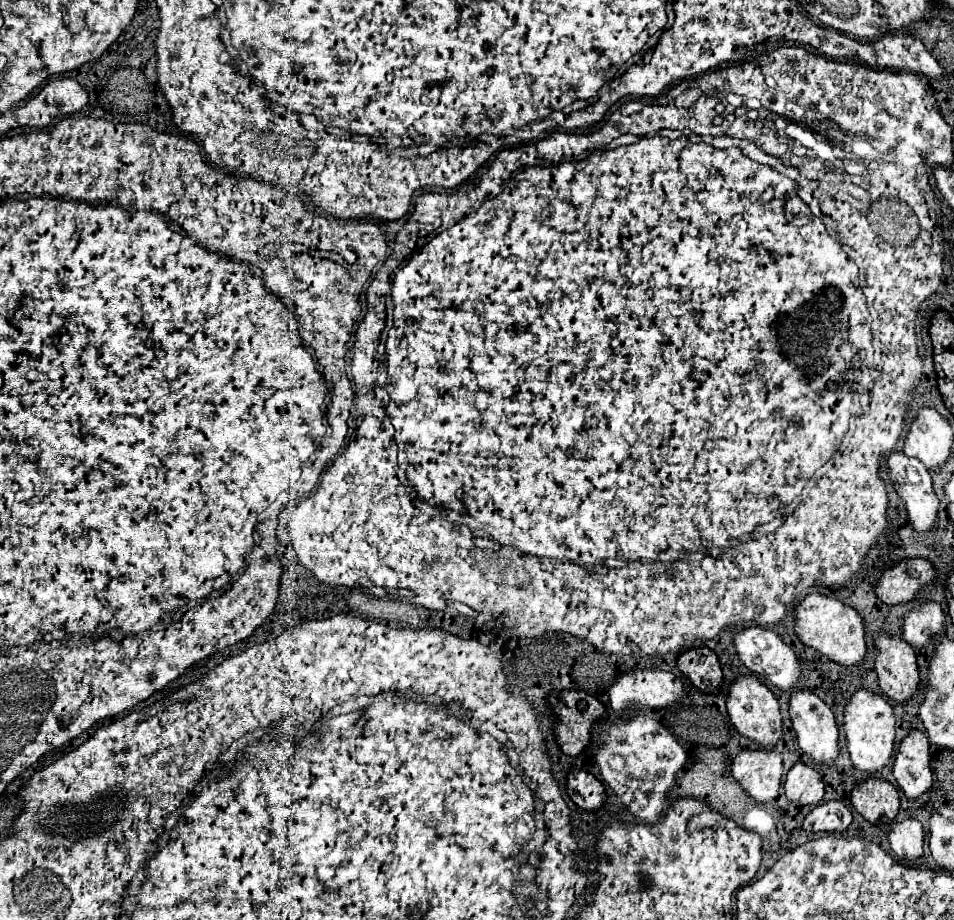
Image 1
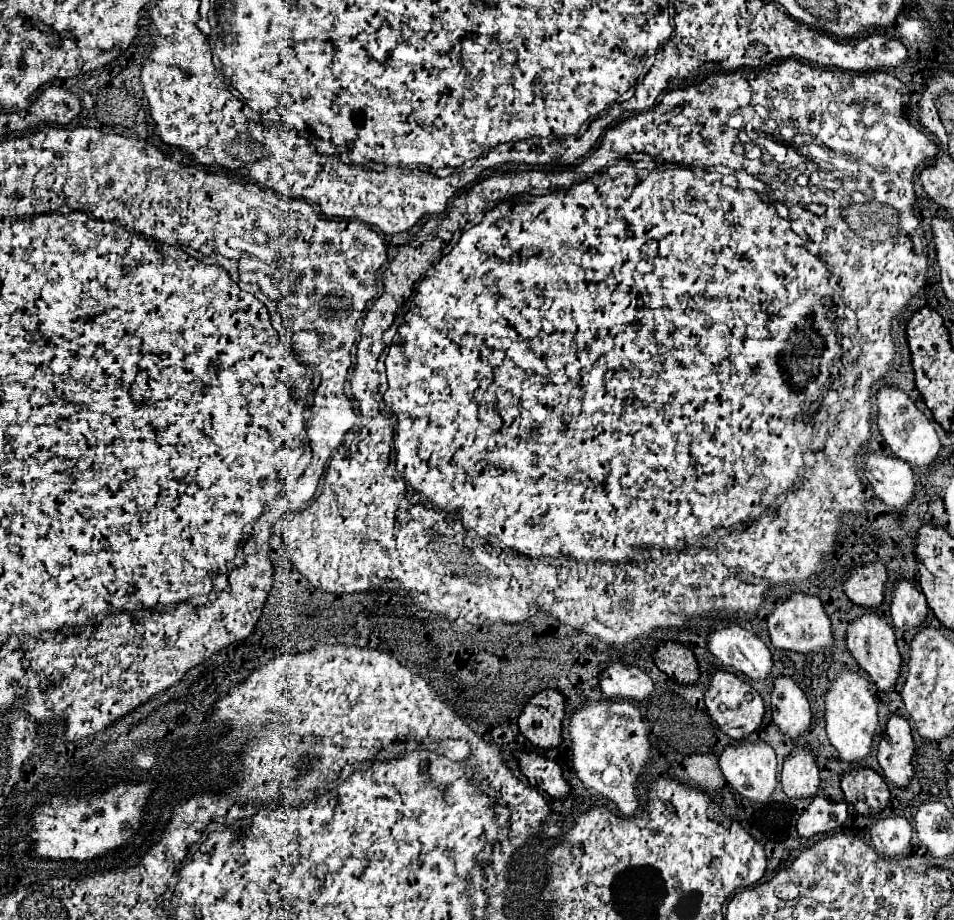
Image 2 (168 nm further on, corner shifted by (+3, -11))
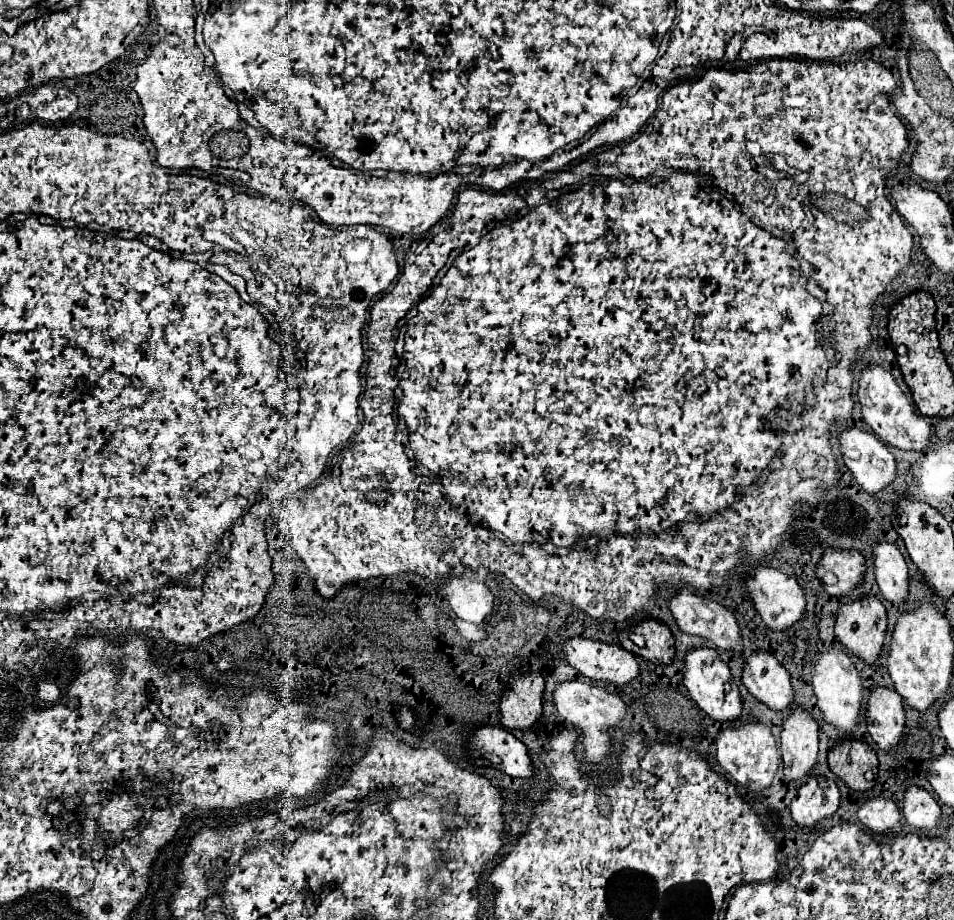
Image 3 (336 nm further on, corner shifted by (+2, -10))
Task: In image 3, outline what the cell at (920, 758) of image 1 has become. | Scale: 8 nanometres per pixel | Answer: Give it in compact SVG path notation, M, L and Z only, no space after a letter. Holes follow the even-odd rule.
M874 688L868 700L868 734L880 750L892 752L904 738L902 698L888 688Z

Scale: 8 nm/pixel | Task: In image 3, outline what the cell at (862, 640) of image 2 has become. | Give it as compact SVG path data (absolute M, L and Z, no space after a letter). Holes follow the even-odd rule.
M876 596L840 606L836 618L838 640L862 662L874 664L886 636L886 610Z

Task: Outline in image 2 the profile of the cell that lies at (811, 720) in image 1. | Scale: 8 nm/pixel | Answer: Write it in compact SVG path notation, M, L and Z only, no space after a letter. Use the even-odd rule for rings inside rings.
M775 677L771 689L771 709L773 723L791 739L797 741L797 737L809 729L811 709L807 697L791 677Z

